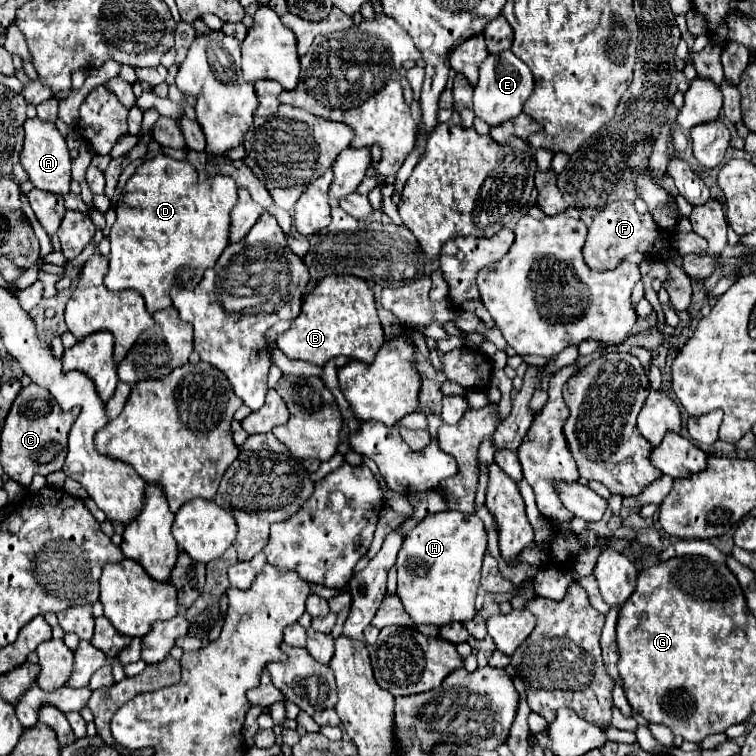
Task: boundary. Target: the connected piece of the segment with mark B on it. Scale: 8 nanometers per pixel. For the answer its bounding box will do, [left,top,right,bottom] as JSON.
[276,277,384,367]

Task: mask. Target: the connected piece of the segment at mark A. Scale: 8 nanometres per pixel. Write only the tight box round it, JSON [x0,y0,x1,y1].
[20,117,72,197]

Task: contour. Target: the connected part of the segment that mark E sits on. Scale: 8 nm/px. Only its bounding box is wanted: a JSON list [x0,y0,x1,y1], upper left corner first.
[474,51,534,125]

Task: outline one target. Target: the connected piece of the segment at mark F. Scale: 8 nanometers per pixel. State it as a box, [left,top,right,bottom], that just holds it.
[582,201,670,271]

